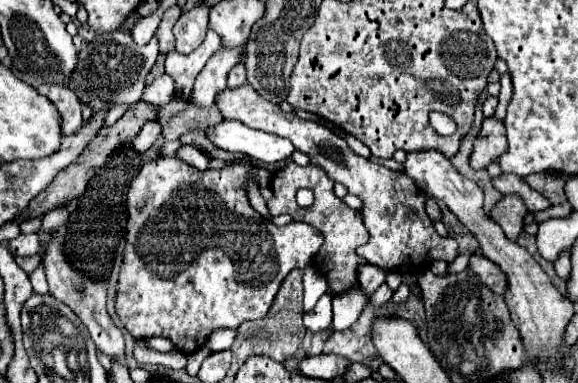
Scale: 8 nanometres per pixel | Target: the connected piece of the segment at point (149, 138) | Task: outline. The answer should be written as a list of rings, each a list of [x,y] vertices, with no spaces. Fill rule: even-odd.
[[[156,119],[154,121],[146,121],[144,127],[140,129],[140,133],[134,137],[136,149],[140,149],[140,153],[144,153],[146,149],[150,149],[156,143],[160,133],[162,133],[162,123],[160,121],[156,121]]]

